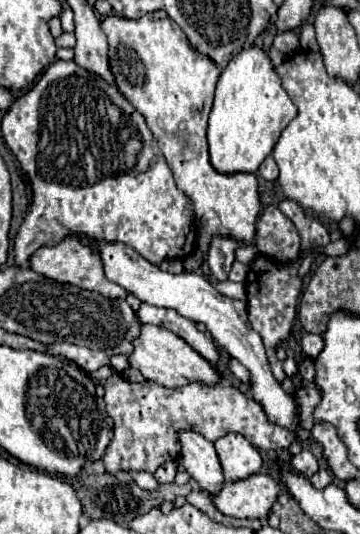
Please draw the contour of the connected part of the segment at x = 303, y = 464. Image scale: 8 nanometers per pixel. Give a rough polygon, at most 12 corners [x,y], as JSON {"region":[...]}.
{"region":[[310,450],[290,458],[294,472],[310,478],[318,460]]}

